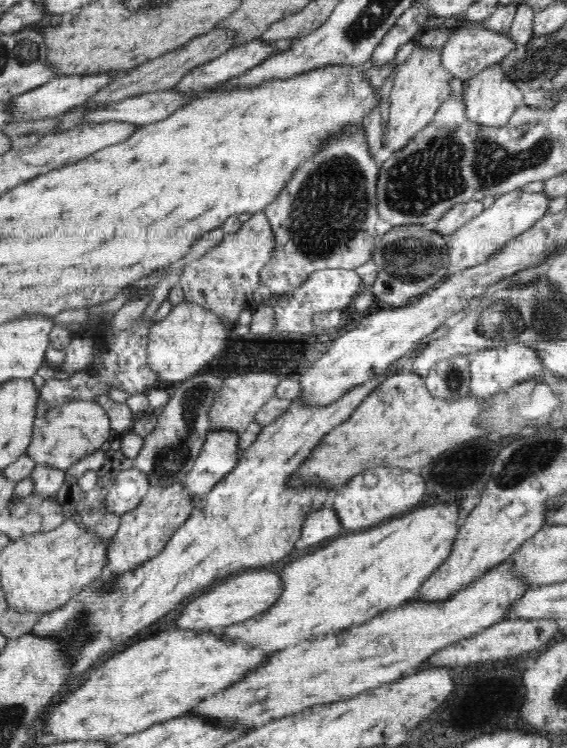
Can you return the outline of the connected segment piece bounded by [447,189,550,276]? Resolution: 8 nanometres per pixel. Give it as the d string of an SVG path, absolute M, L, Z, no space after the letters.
M520 189L495 197L494 203L483 209L472 220L464 223L458 230L447 236L449 251L448 276L472 268L486 262L494 256L500 248L504 248L513 238L526 232L537 220L540 220L547 211L548 198L543 192L528 193Z

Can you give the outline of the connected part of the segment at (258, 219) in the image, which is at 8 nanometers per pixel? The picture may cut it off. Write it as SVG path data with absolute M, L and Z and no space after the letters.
M254 213L233 233L225 233L222 242L205 255L190 261L182 267L179 284L185 301L211 310L224 323L233 326L244 311L254 312L251 295L260 284L261 268L270 260L274 252L274 233L263 213Z

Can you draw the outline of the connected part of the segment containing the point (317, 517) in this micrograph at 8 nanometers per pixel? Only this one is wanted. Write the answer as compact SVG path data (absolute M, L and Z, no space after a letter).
M327 504L321 510L310 513L301 531L301 542L304 550L312 548L314 544L324 544L326 540L332 540L340 536L343 527L334 508Z

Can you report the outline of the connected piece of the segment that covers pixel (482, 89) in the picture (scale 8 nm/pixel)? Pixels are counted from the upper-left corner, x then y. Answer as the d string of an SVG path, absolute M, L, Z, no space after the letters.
M499 64L490 65L478 73L477 76L463 82L466 95L463 100L467 120L479 126L506 126L510 116L516 112L516 108L523 105L524 92L508 80Z

